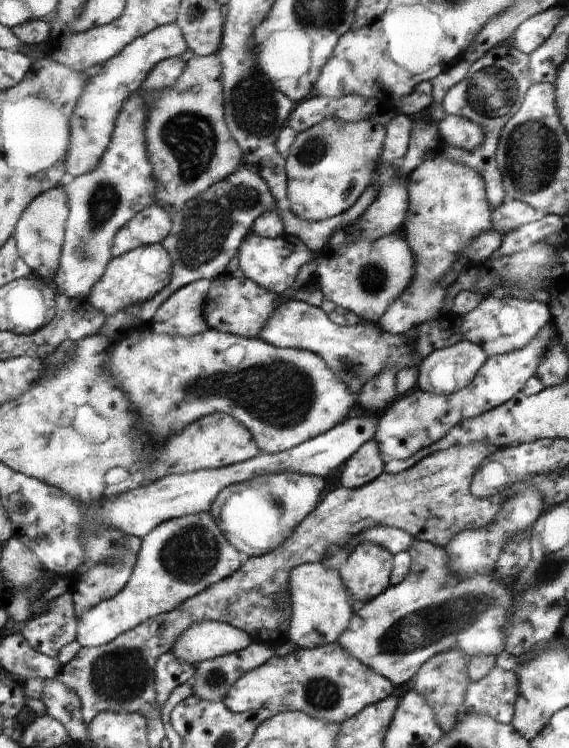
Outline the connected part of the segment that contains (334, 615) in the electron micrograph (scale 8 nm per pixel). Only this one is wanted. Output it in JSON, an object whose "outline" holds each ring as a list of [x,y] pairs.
{"outline":[[[306,563],[293,570],[291,585],[292,620],[290,621],[289,638],[296,647],[318,648],[332,644],[350,626],[350,618],[362,602],[356,602],[346,590],[337,568],[328,568],[323,563]]]}

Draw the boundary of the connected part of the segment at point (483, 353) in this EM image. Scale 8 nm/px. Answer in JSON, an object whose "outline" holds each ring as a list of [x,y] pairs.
{"outline":[[[466,339],[456,342],[452,346],[445,346],[434,353],[430,353],[418,365],[417,388],[434,394],[456,393],[474,380],[482,365],[489,360],[488,352],[477,343]]]}

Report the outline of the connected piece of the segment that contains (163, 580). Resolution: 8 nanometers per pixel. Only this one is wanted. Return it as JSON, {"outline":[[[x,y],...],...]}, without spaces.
{"outline":[[[209,512],[163,522],[143,538],[143,547],[129,585],[117,597],[79,616],[77,641],[90,648],[108,645],[151,618],[176,610],[209,586],[232,577],[248,559],[247,554],[229,542]]]}

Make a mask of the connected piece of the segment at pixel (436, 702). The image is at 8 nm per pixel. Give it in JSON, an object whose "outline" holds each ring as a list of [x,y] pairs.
{"outline":[[[448,650],[437,654],[421,666],[420,672],[414,677],[414,689],[420,695],[424,695],[429,706],[435,711],[437,722],[444,730],[451,727],[457,720],[460,706],[465,702],[468,692],[468,670],[466,670],[466,655],[461,650]]]}

